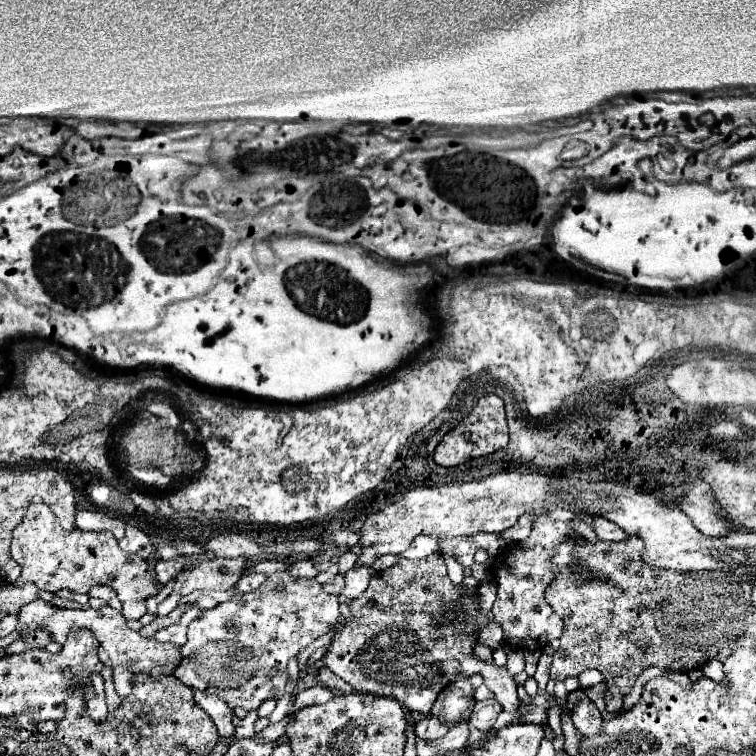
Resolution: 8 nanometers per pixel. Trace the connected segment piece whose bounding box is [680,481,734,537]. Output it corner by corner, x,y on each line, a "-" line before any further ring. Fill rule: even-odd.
696,481
696,485
680,497
680,509
690,517
692,525
704,535
724,537
734,527
730,525
730,521
718,519
718,515
714,513
712,497
712,489
704,481

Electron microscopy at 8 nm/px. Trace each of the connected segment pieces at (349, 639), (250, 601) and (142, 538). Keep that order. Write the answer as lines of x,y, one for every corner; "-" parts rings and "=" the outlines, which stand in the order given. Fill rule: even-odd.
440,553
416,561
400,559
394,567
376,573
368,589
356,599
346,599
346,605
350,609
350,621
328,647
324,665
356,691
392,697
406,709
428,715
438,693
450,685
454,677
486,673
484,683
502,709
518,707
517,685
506,667
482,663
474,655
478,641
476,625
488,625
494,621
494,615
480,613
478,591
468,593
464,585
450,581
-
456,607
464,611
466,622
458,620
-
362,649
364,657
368,653
368,659
380,665
362,665
=
274,573
256,591
220,603
190,623
188,641
180,647
184,657
180,667
174,671
174,677
192,689
200,689
202,693
212,693
224,699
234,709
258,709
266,699
280,699
284,695
284,687
288,683
288,661
296,657
298,651
306,649
314,639
328,633
330,627
336,627
338,615
338,597
324,593
316,579
294,579
290,573
-
278,585
284,589
278,591
=
132,525
126,527
126,535
124,535
124,539
120,539
118,543
120,543
120,547
122,547
124,551
142,555
144,559
148,559
148,557
152,555
152,551
154,551
154,545
152,545
152,541
148,539
148,535
142,533
140,529
132,527

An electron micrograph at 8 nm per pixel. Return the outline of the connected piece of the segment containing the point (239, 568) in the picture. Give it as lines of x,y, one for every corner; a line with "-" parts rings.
210,559
200,561
194,567
182,571
176,577
172,593
158,605
158,615
168,615
182,597
194,591
232,591
240,581
248,565
248,559

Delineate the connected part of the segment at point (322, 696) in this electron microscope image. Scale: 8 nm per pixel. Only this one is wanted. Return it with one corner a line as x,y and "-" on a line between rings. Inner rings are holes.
316,685
316,687
310,687
310,689
298,691
296,697
294,697
292,709
298,711
298,709
302,709
302,707
310,707
310,705
314,705
314,703
326,703
326,701
330,701
332,697
334,697
334,693
332,693
330,689

